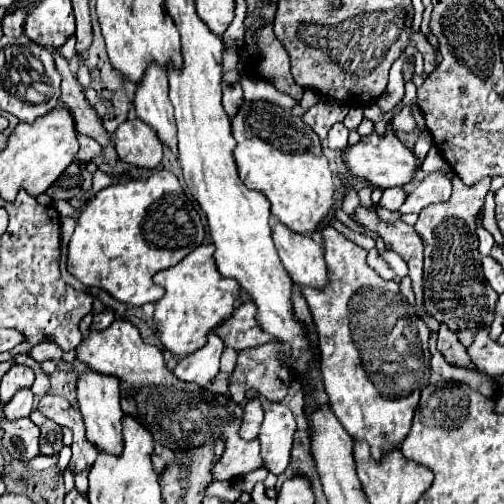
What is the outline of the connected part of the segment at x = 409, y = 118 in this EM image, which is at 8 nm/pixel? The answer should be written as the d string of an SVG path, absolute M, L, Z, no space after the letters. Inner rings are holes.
M405 105L405 107L401 107L399 111L395 111L395 115L393 115L393 127L397 129L397 131L413 131L415 127L417 127L417 123L415 123L415 119L413 119L413 113L411 113L411 109Z

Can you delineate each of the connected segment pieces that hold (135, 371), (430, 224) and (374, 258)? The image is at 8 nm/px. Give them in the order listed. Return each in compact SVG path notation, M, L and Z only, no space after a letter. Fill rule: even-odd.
M117 319L105 331L89 331L77 347L77 359L91 371L117 377L121 383L121 407L125 415L135 417L157 443L171 451L189 451L217 435L223 435L225 453L213 467L213 477L217 481L237 481L239 477L263 467L259 441L243 441L237 435L243 407L231 401L231 397L213 395L201 387L179 381L165 367L161 349L147 345L133 323Z
M459 177L453 179L453 195L445 203L429 205L419 213L415 225L417 233L427 241L425 273L423 273L423 305L425 313L439 323L447 323L453 333L471 329L477 333L481 327L491 327L495 319L495 303L499 295L483 277L481 257L477 251L475 221L483 209L485 195L491 179L479 181L473 187L463 185Z
M374 247L367 254L367 263L373 268L383 279L389 281L395 277L395 273L389 265L378 255L377 249Z

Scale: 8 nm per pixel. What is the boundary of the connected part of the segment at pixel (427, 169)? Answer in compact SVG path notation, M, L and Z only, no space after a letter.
M436 146L431 147L420 169L426 174L444 171L450 180L455 174Z

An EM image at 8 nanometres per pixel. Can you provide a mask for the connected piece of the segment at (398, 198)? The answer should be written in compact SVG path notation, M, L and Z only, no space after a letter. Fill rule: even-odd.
M393 187L393 189L385 189L383 199L381 199L379 205L381 207L387 207L391 211L397 211L403 205L405 199L407 199L407 193L403 191L403 187Z

